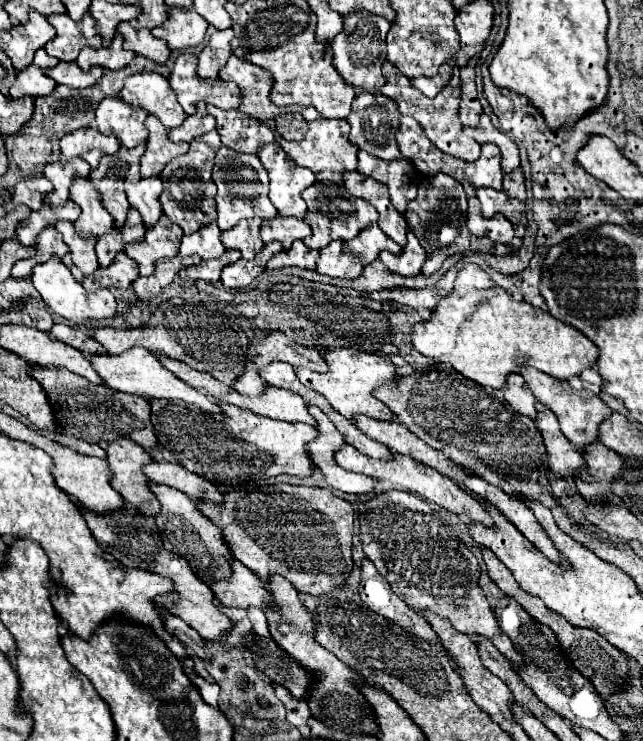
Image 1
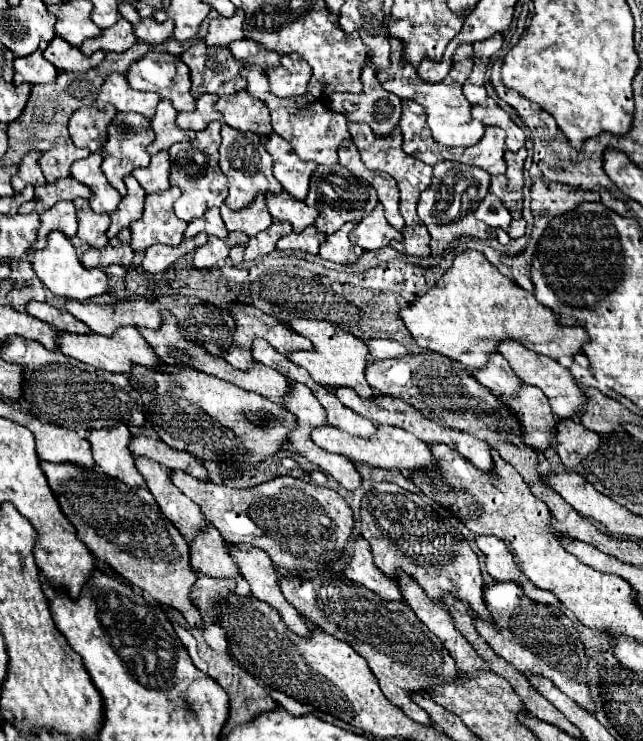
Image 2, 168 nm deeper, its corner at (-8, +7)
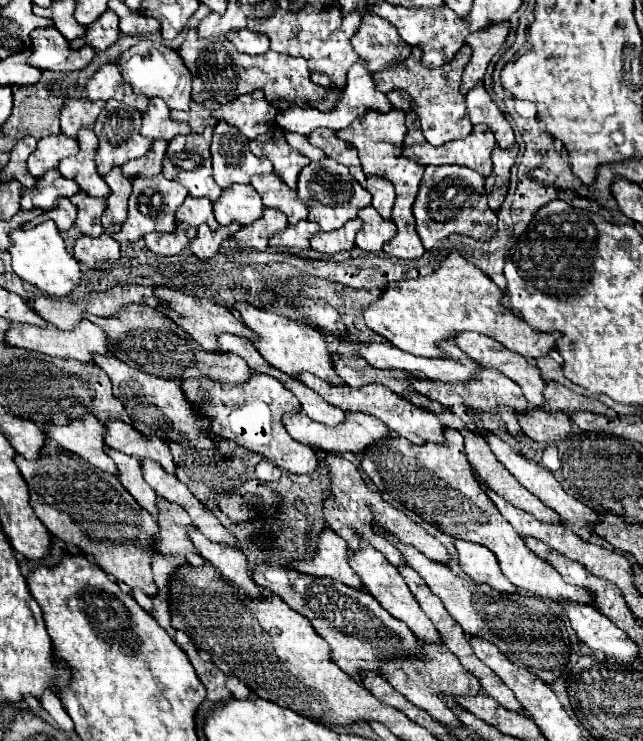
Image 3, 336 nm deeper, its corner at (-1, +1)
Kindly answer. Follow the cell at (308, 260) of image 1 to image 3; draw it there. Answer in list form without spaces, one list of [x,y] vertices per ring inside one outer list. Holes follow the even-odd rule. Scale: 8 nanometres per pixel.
[[[300,221],[296,227],[288,227],[282,233],[270,237],[272,247],[296,247],[310,249],[310,239],[320,231],[320,227],[312,221]]]

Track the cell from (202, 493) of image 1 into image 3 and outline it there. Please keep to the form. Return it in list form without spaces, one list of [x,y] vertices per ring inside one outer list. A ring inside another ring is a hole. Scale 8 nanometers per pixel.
[[[110,419],[106,423],[108,435],[106,443],[110,449],[122,451],[126,455],[138,457],[138,459],[154,459],[158,461],[166,473],[176,475],[176,463],[172,459],[172,453],[168,445],[156,437],[144,437],[140,431],[136,431],[132,425],[126,425],[120,419]]]

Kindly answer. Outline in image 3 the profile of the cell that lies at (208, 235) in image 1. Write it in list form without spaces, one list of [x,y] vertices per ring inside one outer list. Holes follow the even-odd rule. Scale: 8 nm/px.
[[[186,197],[186,201],[176,209],[176,227],[188,229],[200,225],[208,225],[212,231],[220,227],[212,215],[212,203],[208,203],[208,199]]]

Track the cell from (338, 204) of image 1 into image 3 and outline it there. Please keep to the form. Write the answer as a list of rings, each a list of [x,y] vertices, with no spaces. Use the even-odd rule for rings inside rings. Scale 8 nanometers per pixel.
[[[326,159],[326,163],[310,163],[300,173],[298,199],[308,203],[308,221],[318,223],[322,231],[340,229],[346,221],[354,219],[362,207],[370,205],[370,193],[350,175],[346,165],[340,165],[334,159]]]

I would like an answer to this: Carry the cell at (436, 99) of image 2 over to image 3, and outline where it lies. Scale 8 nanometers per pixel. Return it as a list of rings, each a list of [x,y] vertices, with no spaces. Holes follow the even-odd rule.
[[[464,45],[450,63],[446,63],[440,69],[426,69],[420,67],[420,49],[412,47],[412,53],[408,59],[402,61],[392,61],[384,69],[376,71],[374,85],[382,93],[392,93],[392,91],[404,91],[412,99],[412,109],[418,115],[422,123],[422,133],[430,145],[444,145],[454,139],[464,139],[472,131],[472,123],[468,123],[466,111],[464,111],[464,97],[460,95],[460,77],[464,71],[464,65],[470,61],[470,47]]]

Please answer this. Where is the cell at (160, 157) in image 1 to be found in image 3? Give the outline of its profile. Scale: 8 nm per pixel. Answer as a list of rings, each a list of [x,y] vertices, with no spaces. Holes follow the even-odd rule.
[[[152,99],[148,111],[142,115],[142,129],[140,133],[150,141],[172,141],[178,135],[188,135],[190,129],[186,123],[176,123],[170,119],[170,109],[162,99]]]

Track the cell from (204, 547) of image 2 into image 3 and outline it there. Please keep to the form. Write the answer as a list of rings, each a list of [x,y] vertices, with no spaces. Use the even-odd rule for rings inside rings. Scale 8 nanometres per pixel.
[[[160,497],[160,543],[156,543],[156,551],[162,555],[200,555],[194,543],[188,537],[188,531],[194,529],[192,519],[188,519],[188,513],[166,499]]]

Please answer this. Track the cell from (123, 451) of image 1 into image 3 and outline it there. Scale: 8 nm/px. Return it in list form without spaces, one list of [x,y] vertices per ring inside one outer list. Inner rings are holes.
[[[84,415],[82,419],[74,419],[70,425],[48,425],[46,435],[56,441],[60,447],[80,455],[94,467],[102,469],[104,473],[118,475],[116,463],[106,453],[106,425],[98,421],[94,415]]]

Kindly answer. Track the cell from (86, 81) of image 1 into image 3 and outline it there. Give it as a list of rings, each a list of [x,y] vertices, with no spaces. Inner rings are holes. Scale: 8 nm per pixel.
[[[54,27],[32,33],[32,55],[28,63],[48,71],[78,71],[84,69],[94,57],[92,47],[70,49],[68,41]]]

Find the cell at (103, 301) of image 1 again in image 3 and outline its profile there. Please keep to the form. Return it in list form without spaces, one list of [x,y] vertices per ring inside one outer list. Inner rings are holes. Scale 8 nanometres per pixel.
[[[50,219],[32,229],[16,229],[10,237],[12,247],[8,251],[12,255],[12,269],[20,279],[28,281],[50,297],[70,297],[74,293],[82,281],[82,271],[76,259],[66,251],[64,239]]]

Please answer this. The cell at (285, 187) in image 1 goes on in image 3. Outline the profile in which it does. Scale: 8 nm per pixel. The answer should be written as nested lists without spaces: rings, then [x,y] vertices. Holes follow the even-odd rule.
[[[272,127],[268,135],[260,135],[260,139],[250,141],[250,147],[256,157],[270,159],[274,165],[274,173],[290,189],[296,191],[298,175],[308,165],[308,159],[304,159],[304,155],[296,155],[296,151],[292,151],[288,143],[284,143],[284,131],[280,127]]]

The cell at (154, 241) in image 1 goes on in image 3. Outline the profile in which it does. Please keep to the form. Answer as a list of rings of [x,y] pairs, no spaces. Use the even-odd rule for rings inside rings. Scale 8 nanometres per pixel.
[[[162,173],[156,177],[136,177],[132,181],[132,195],[128,203],[128,219],[124,221],[122,229],[114,233],[112,237],[118,243],[136,243],[140,241],[146,233],[172,233],[174,231],[174,213],[176,209],[184,203],[188,191],[180,187],[176,181],[168,181]]]

